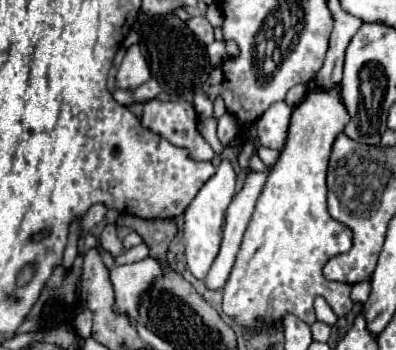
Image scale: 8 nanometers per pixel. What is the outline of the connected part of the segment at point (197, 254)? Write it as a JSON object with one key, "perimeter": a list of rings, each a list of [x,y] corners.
{"perimeter":[[[223,160],[211,180],[205,182],[205,186],[199,190],[199,194],[193,198],[193,202],[185,210],[185,222],[183,222],[183,244],[185,244],[185,260],[191,270],[191,274],[197,280],[203,280],[219,252],[219,244],[223,238],[223,220],[227,214],[227,206],[233,200],[237,188],[235,188],[235,172],[227,160]]]}

